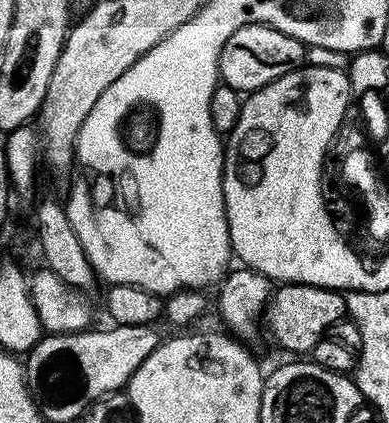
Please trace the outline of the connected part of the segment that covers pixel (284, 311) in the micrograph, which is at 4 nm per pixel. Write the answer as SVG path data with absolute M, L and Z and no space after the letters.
M286 282L278 285L272 291L272 297L264 308L263 326L269 329L269 334L285 350L290 350L290 355L305 356L315 348L315 344L337 322L346 317L345 294L340 290L326 290L323 286L311 284L299 284L298 282Z

